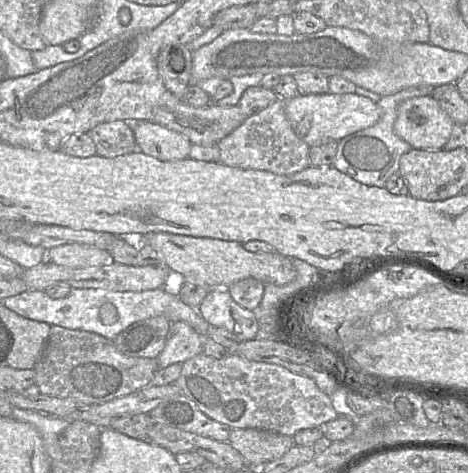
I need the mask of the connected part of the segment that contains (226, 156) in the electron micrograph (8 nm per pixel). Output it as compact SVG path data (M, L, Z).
M278 98L257 114L249 116L218 143L218 162L240 169L264 170L291 175L309 166L310 146L293 131L285 114L285 100Z

